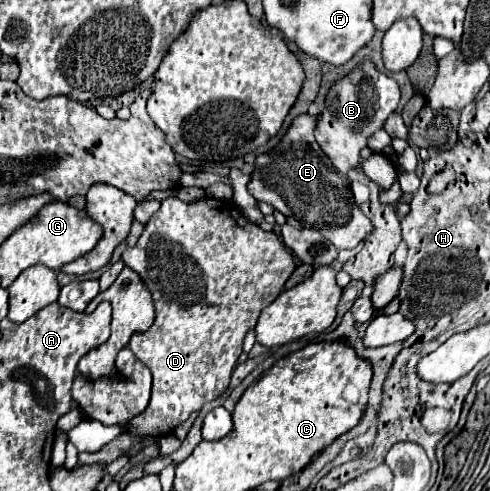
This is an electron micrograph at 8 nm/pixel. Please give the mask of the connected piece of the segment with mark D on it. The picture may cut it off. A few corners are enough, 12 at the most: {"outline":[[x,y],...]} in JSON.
{"outline":[[166,198],[122,260],[156,320],[132,438],[226,392],[296,268],[232,200]]}

